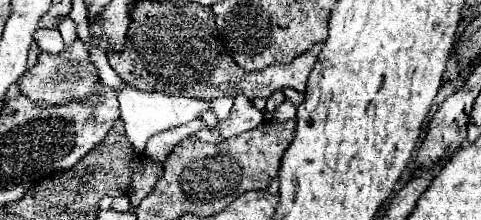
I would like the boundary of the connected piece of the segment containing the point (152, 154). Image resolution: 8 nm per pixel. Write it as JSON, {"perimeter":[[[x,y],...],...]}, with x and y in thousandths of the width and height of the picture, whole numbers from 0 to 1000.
{"perimeter":[[[403,541],[399,559],[391,559],[387,577],[374,577],[374,586],[358,586],[358,595],[341,595],[333,614],[324,614],[320,632],[312,632],[304,650],[304,677],[299,677],[299,705],[308,723],[320,723],[320,732],[341,732],[349,714],[349,695],[358,695],[358,677],[370,659],[370,641],[403,614],[407,595],[416,586],[441,586],[424,559],[416,559],[416,541]]]}

